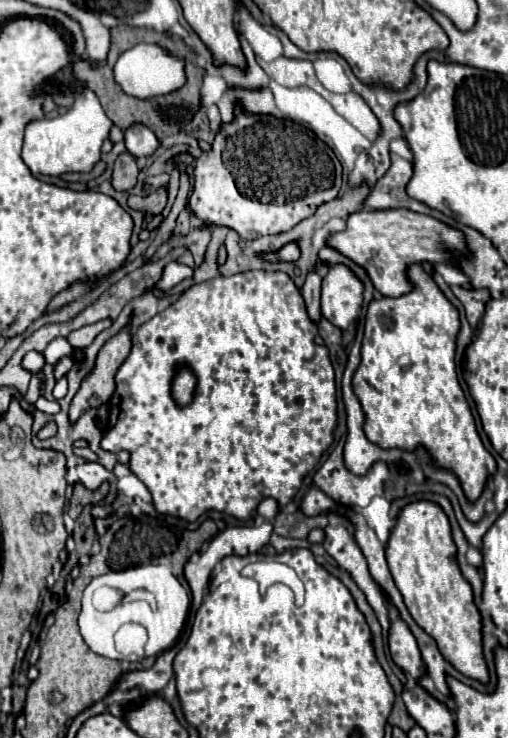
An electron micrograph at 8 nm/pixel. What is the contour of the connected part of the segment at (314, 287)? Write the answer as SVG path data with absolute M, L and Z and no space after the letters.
M314 266L308 276L306 276L306 282L304 282L304 288L302 288L302 296L306 300L306 306L308 306L308 314L314 322L318 322L320 318L320 272L318 272L318 266Z

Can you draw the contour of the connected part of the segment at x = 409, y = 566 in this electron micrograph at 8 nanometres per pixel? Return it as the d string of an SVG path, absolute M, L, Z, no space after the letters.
M432 502L408 504L390 532L386 560L408 612L436 640L444 660L464 676L488 684L490 674L482 652L482 616L474 604L472 588L458 568L456 544L442 508Z

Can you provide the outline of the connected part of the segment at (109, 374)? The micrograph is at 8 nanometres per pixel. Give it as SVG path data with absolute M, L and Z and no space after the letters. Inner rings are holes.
M124 326L116 336L112 336L98 352L94 368L82 378L80 390L70 404L70 420L78 420L78 416L88 408L98 408L108 402L114 394L114 376L118 366L126 360L130 352L130 326Z

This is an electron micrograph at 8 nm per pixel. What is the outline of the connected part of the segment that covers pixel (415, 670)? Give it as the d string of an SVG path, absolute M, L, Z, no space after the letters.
M400 618L392 622L390 628L390 656L394 664L408 672L414 680L420 680L424 676L424 662L416 638Z

